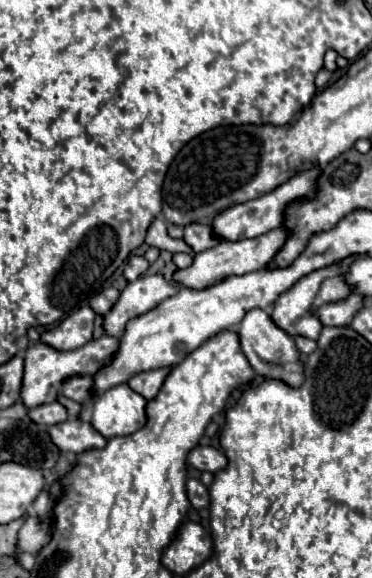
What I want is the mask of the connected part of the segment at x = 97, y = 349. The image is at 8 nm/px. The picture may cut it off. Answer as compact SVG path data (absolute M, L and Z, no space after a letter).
M101 335L99 339L91 339L89 343L73 351L57 351L47 343L29 345L25 351L25 377L21 387L21 399L25 407L37 407L37 405L57 401L61 385L71 377L83 377L83 375L95 377L103 367L107 367L113 361L117 347L119 347L119 339L111 335Z

